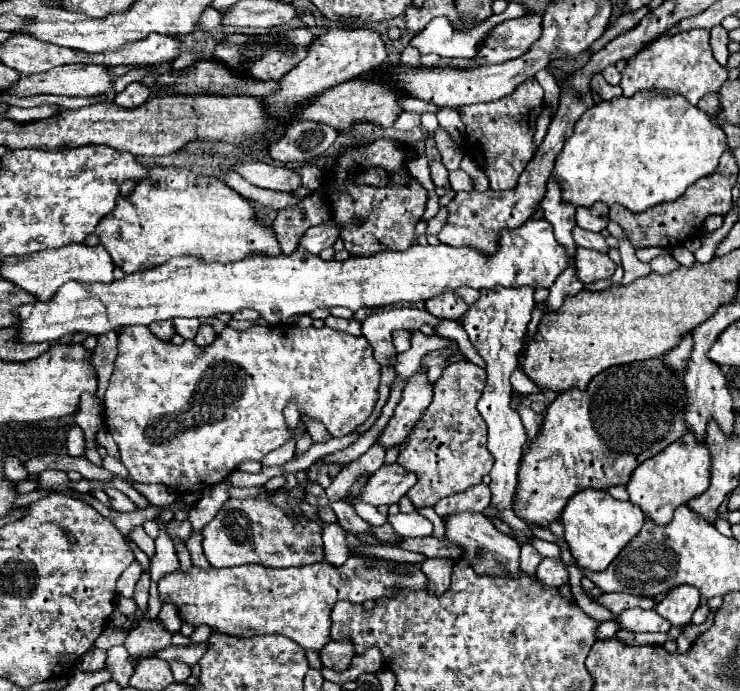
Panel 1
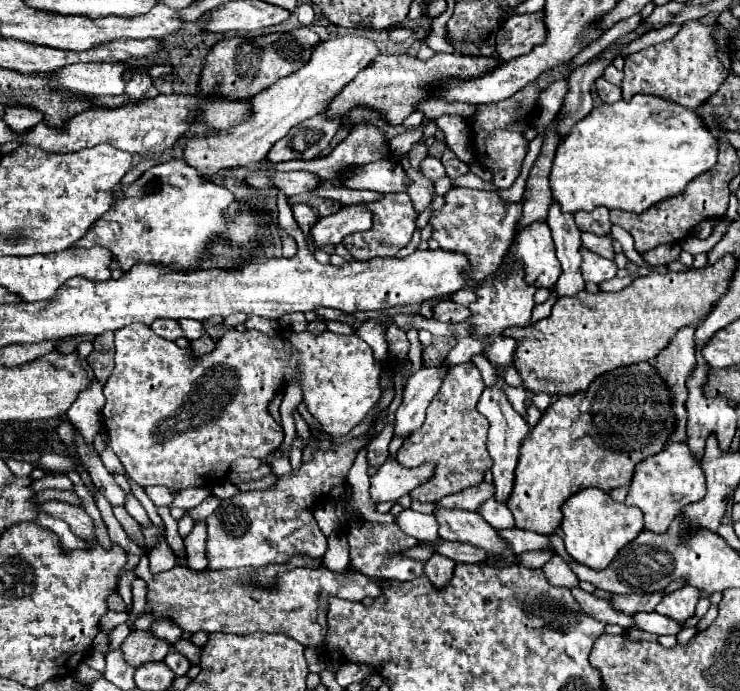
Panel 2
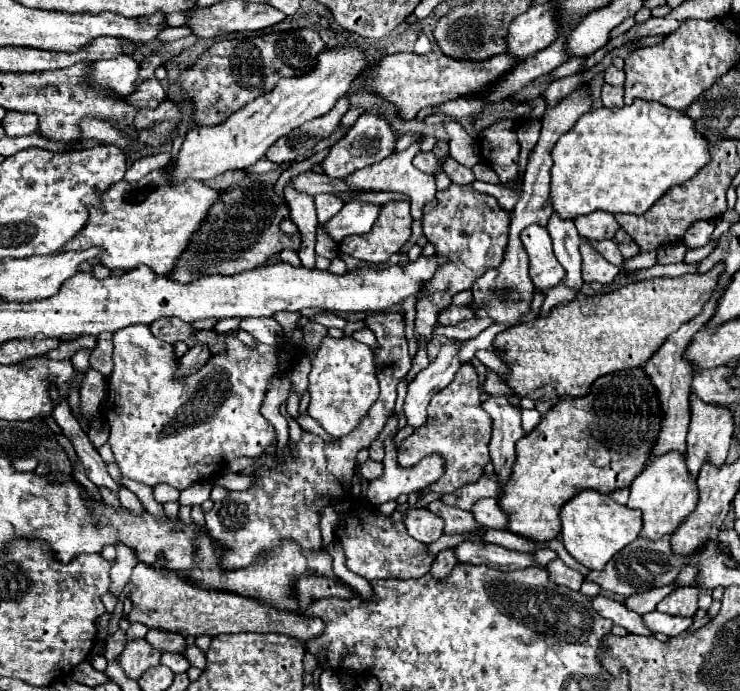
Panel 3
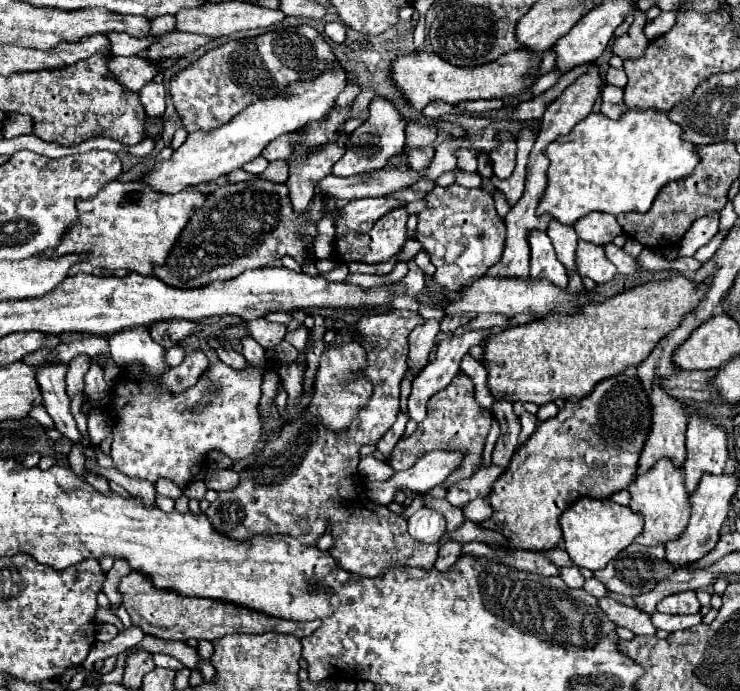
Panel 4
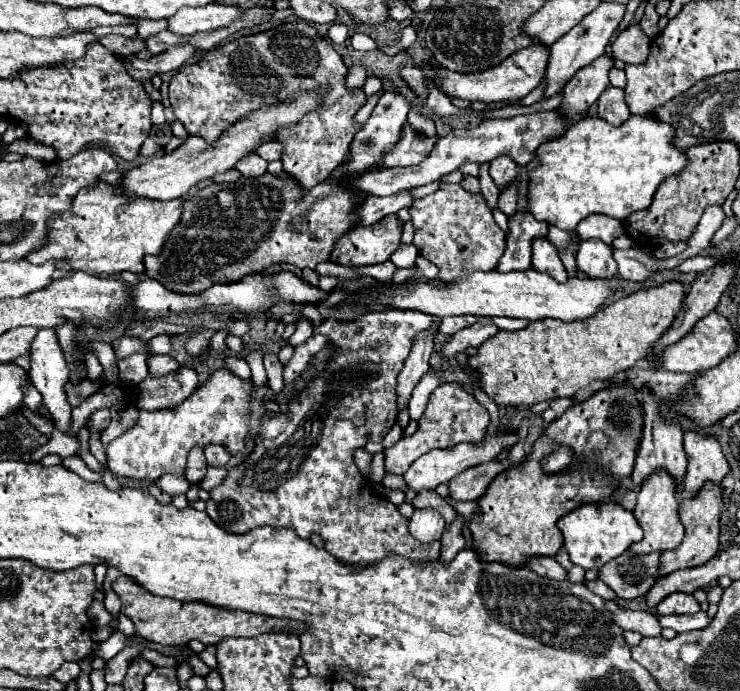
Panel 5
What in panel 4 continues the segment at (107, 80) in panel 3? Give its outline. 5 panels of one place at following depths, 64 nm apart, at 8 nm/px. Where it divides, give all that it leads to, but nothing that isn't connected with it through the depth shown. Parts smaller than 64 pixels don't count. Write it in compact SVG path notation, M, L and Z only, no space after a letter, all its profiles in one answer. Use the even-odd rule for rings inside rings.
M110 56L108 66L110 72L116 76L120 84L124 84L130 90L140 90L144 84L148 84L158 72L168 70L176 62L180 62L184 56L172 56L162 62L150 62L140 56Z

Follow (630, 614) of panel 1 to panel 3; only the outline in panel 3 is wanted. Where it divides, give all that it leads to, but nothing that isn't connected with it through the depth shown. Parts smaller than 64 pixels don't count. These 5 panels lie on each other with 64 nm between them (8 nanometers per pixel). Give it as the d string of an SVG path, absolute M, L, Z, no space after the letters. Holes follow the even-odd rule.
M650 612L644 618L644 624L656 634L662 632L666 636L678 636L680 632L688 630L690 624L694 622L694 618L682 618L682 616L670 616L670 614L662 614L662 612Z

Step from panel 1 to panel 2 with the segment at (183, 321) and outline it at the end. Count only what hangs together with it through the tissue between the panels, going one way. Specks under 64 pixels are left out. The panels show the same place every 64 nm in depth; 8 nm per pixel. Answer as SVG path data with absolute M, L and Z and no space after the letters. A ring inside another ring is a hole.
M180 320L180 326L184 330L184 336L192 342L192 340L198 340L202 338L202 334L206 334L204 326L200 322L194 322L194 320Z

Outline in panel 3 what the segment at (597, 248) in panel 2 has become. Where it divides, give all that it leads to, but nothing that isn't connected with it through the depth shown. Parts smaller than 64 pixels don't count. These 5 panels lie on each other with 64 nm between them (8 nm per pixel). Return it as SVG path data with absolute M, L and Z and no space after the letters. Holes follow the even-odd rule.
M600 240L600 242L590 242L608 262L612 262L614 266L618 266L618 268L622 268L622 264L624 264L624 258L622 258L622 254L620 254L620 250L618 250L618 246L616 246L616 242L614 240Z

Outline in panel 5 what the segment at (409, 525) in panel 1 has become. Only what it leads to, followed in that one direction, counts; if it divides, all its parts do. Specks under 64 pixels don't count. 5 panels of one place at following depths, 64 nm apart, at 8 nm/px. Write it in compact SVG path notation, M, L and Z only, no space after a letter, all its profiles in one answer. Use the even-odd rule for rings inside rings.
M416 510L410 520L410 534L420 542L440 540L444 534L444 520L434 510Z

